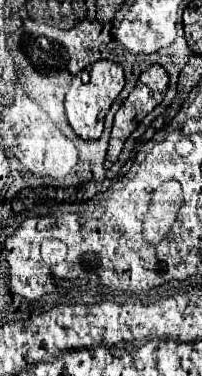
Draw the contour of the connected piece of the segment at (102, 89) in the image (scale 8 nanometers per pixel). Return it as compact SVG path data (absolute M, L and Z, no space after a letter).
M96 61L96 63L92 63L92 67L88 67L88 71L92 77L88 85L84 85L80 81L80 77L76 77L76 81L72 81L72 85L66 93L66 115L68 115L72 129L82 139L100 139L102 127L104 127L104 117L124 87L124 69L114 61Z

